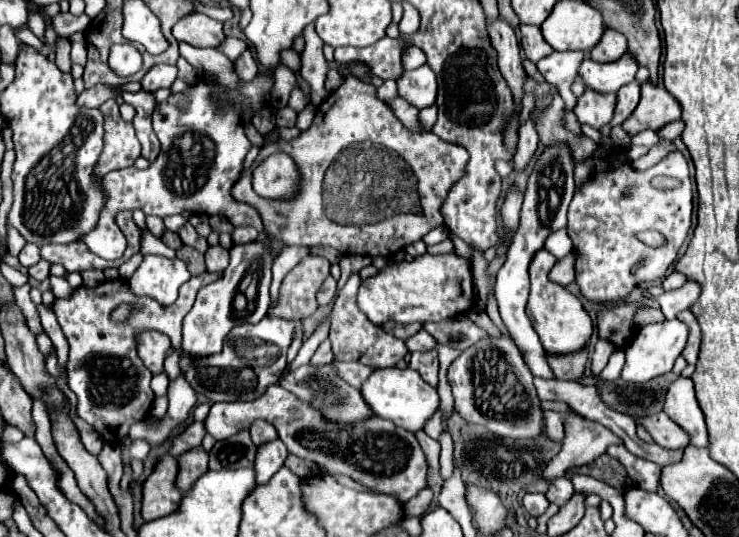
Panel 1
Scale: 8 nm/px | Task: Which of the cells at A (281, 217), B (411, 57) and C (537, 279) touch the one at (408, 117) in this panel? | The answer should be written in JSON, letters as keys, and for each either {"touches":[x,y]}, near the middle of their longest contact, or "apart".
{"A":{"touches":[400,120]},"B":"apart","C":"apart"}

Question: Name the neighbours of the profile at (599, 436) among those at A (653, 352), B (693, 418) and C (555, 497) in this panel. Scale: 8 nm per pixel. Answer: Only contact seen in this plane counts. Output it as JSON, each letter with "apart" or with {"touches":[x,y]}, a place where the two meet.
{"A":"apart","B":"apart","C":{"touches":[557,478]}}

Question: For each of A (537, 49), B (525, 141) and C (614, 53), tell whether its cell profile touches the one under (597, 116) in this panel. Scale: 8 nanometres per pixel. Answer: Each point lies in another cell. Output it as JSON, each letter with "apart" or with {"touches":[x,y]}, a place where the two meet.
{"A":"apart","B":"apart","C":"apart"}

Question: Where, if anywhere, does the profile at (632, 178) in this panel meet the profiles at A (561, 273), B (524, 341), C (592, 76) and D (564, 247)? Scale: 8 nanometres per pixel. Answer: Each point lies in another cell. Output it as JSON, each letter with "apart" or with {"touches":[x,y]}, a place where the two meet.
{"A":{"touches":[574,264]},"B":{"touches":[568,207]},"C":"apart","D":{"touches":[570,238]}}

